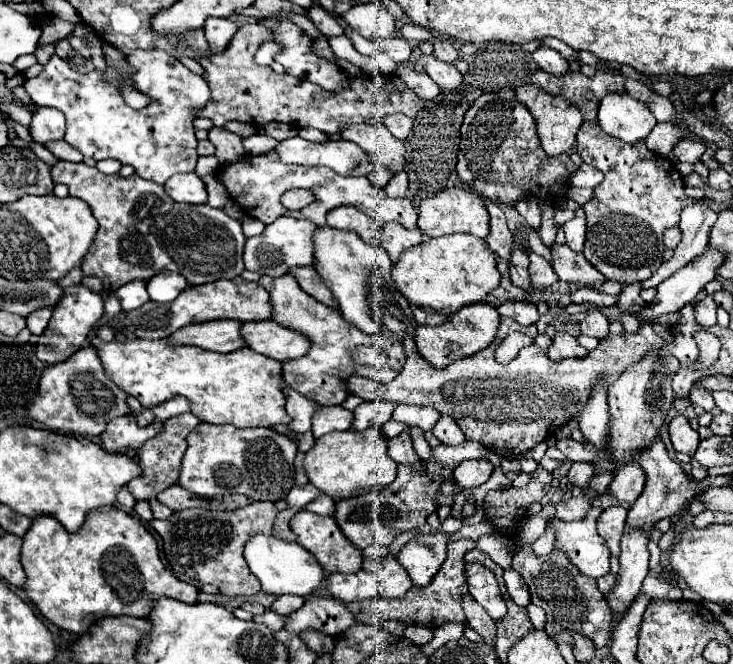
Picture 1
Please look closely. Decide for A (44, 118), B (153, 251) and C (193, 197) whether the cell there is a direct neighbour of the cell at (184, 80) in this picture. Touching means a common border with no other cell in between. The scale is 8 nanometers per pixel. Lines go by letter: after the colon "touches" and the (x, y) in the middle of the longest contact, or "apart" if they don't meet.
A: touches (62, 114)
B: touches (148, 179)
C: touches (178, 173)

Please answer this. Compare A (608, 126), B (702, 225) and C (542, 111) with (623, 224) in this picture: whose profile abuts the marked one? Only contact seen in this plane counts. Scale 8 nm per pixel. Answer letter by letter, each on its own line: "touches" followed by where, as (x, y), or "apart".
A: touches (616, 137)
B: touches (681, 212)
C: touches (577, 132)

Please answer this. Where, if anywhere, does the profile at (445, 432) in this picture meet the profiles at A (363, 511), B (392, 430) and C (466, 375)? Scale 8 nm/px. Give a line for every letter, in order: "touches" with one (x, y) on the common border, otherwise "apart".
A: touches (453, 445)
B: apart
C: touches (457, 424)

